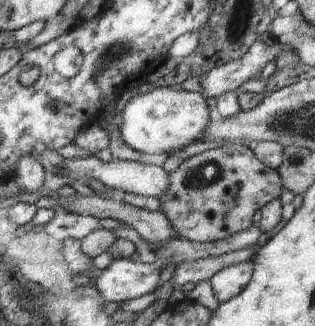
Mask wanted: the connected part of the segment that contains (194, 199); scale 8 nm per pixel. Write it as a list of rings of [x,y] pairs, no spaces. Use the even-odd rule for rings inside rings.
[[[225,144],[187,158],[168,173],[167,187],[159,199],[160,211],[179,238],[192,242],[214,242],[249,229],[253,225],[253,215],[266,203],[279,198],[282,190],[281,176],[277,170],[261,163],[253,149],[243,144]]]

